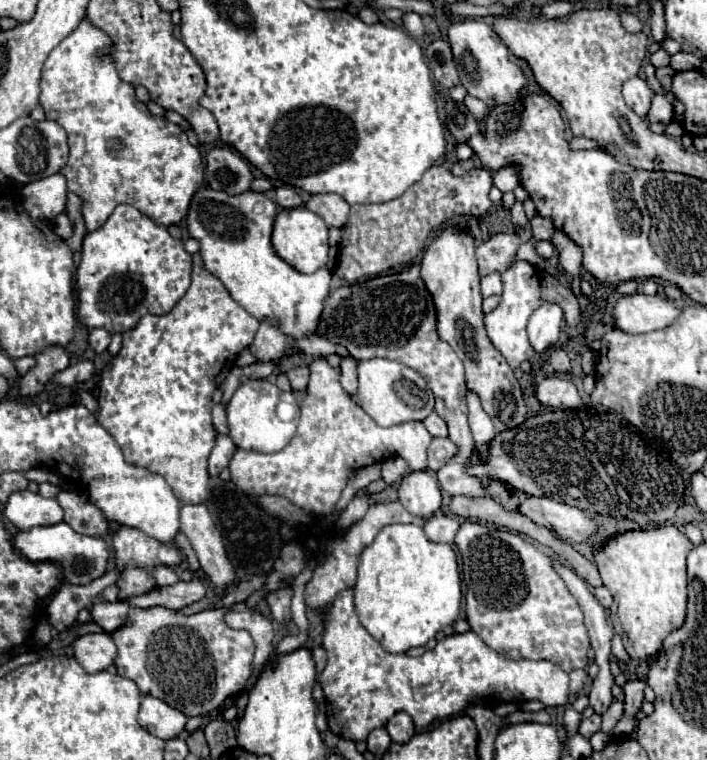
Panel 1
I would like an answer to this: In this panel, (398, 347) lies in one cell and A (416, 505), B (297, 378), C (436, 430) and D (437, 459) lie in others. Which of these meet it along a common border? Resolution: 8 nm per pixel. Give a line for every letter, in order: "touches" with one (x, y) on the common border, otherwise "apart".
A: touches (439, 484)
B: apart
C: touches (442, 420)
D: touches (453, 456)

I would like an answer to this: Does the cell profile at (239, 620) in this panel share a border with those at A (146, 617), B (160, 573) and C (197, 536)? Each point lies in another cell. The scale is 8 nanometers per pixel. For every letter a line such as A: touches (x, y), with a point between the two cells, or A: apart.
A: touches (250, 636)
B: apart
C: apart

